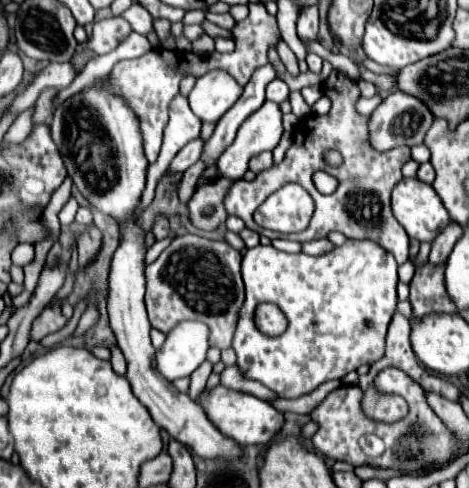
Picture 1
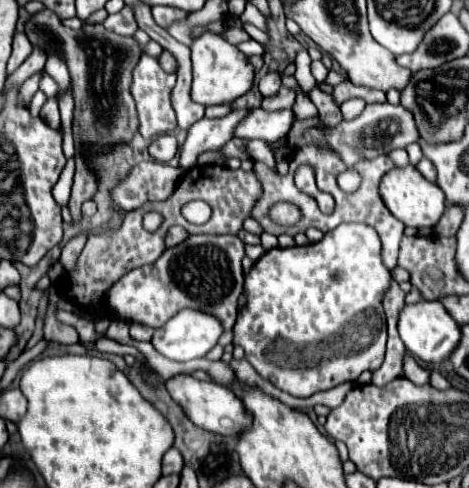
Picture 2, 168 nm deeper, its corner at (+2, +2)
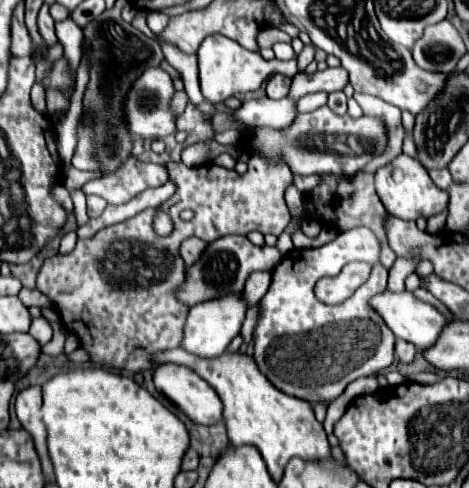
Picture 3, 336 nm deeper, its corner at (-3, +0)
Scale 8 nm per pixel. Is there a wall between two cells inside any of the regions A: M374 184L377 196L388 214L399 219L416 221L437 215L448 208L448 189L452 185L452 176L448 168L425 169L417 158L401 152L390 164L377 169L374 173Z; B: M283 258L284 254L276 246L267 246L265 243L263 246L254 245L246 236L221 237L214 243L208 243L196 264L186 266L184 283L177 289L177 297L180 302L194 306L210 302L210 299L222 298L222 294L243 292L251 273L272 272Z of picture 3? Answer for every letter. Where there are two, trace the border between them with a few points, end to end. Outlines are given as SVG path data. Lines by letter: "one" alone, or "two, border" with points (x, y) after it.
A: two, border (428, 170), (430, 178), (440, 188), (447, 190)
B: one

